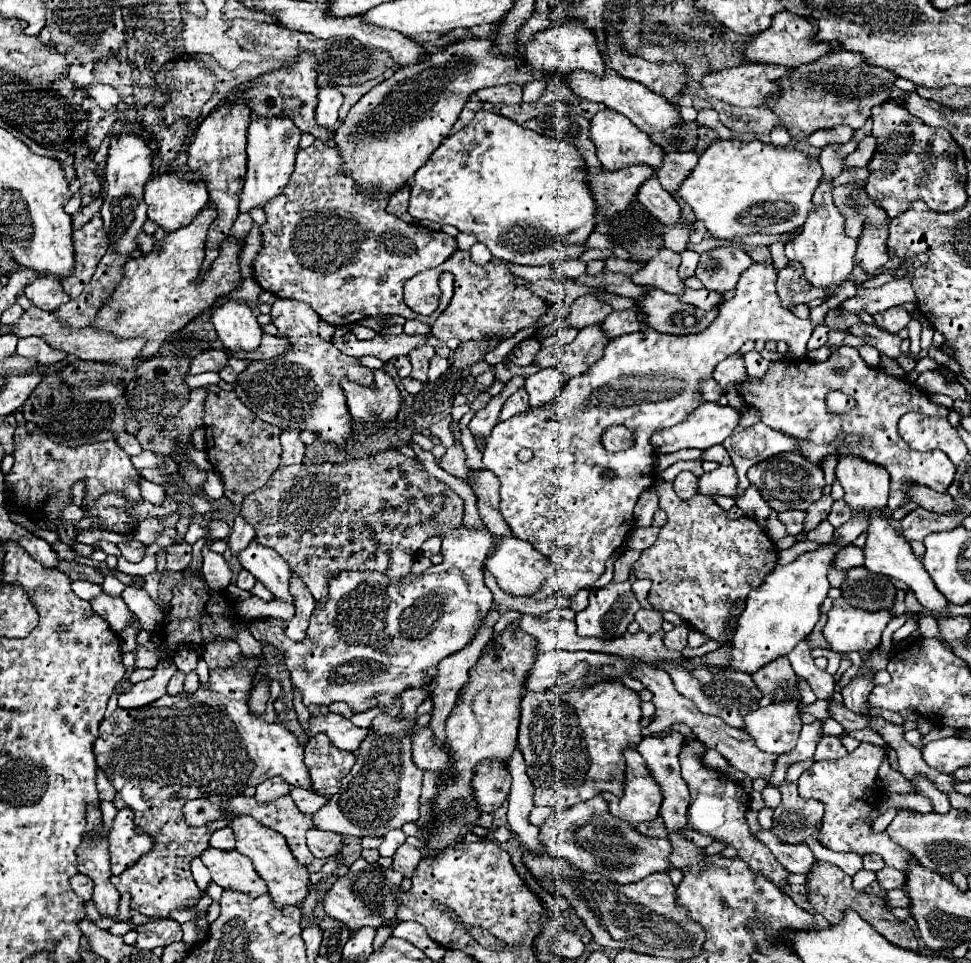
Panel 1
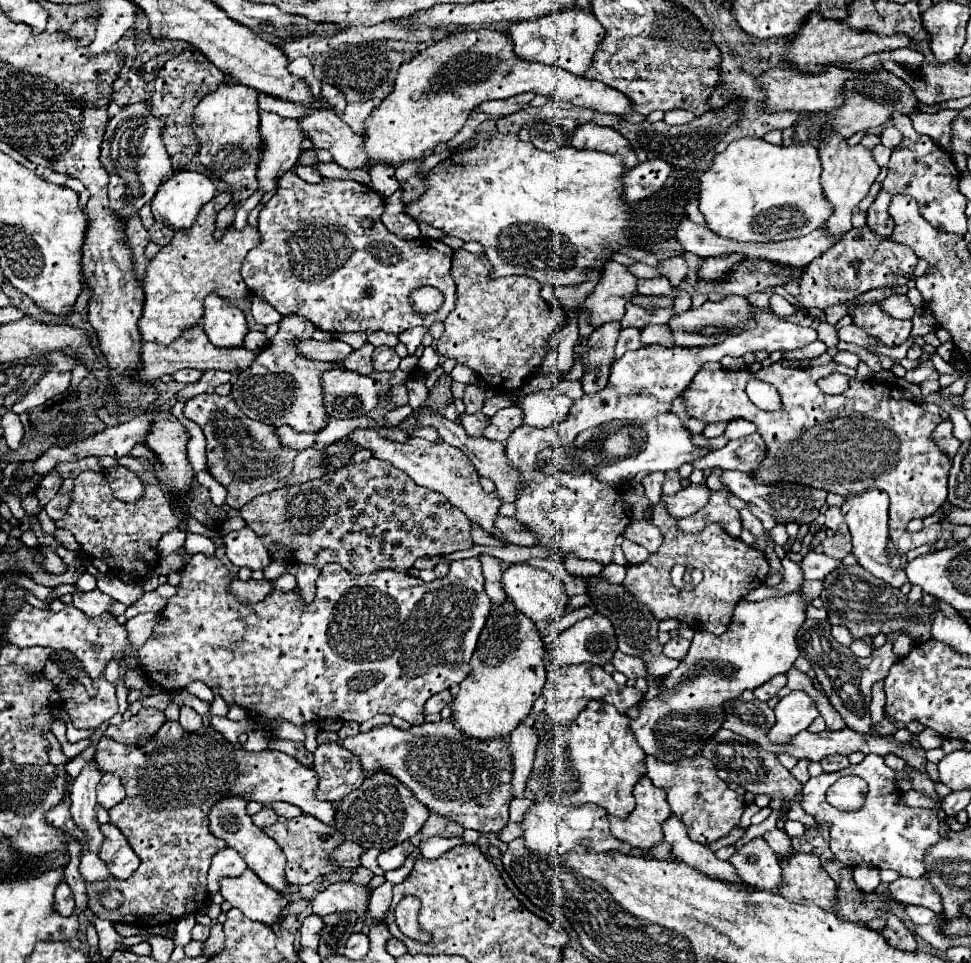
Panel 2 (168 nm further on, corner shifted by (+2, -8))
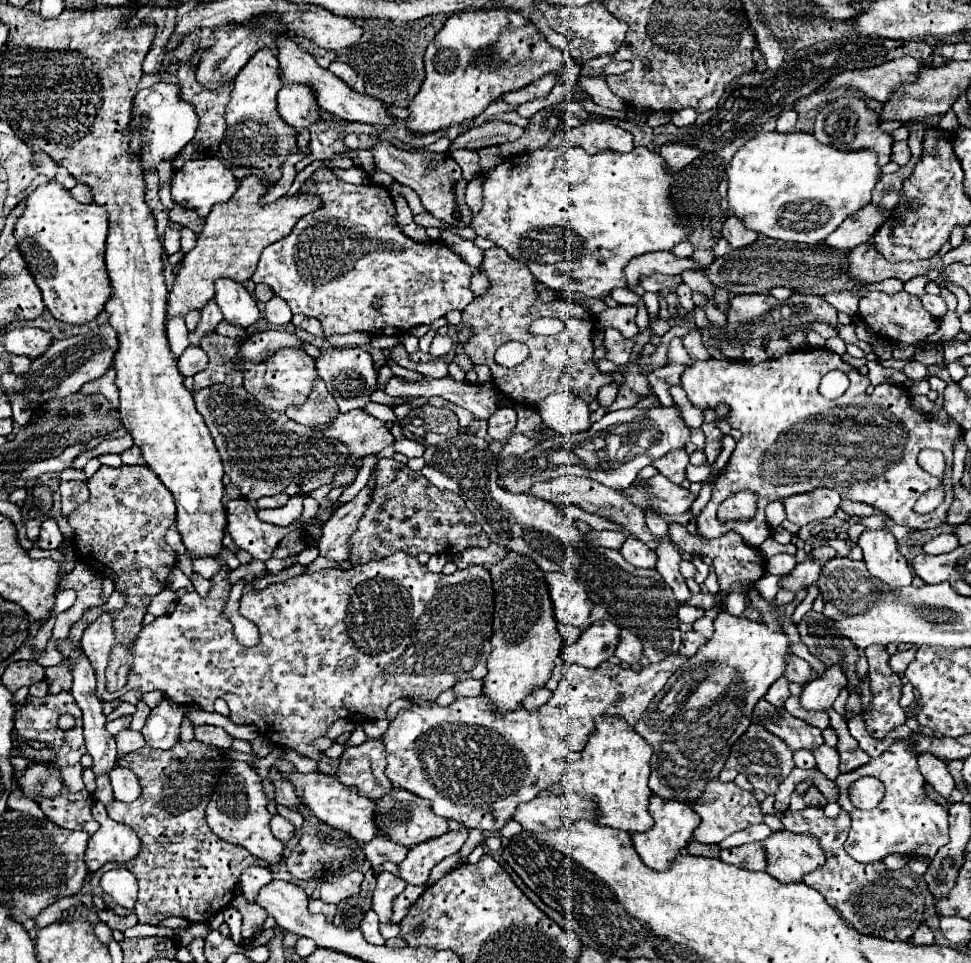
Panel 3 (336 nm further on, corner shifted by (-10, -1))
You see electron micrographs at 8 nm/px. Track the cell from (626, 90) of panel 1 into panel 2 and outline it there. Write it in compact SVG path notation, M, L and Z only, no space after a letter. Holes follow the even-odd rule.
M479 29L479 31L455 31L449 33L445 39L435 41L425 51L417 53L409 63L405 63L399 69L395 91L369 115L367 119L367 131L365 131L365 151L369 155L369 163L389 163L399 167L405 161L415 161L425 155L425 151L433 149L441 141L453 139L459 129L465 125L469 113L479 107L483 101L491 99L507 99L525 91L533 91L537 95L545 95L553 101L567 101L579 107L587 107L601 113L631 113L629 99L623 93L617 93L615 89L609 89L607 85L601 85L601 81L591 81L585 77L577 77L561 67L545 65L545 63L533 63L525 61L515 55L513 41L507 33L495 31L495 29Z

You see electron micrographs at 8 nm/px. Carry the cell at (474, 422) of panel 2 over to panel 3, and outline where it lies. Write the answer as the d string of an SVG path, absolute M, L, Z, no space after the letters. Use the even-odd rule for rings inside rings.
M391 378L385 386L377 386L377 388L383 388L389 396L407 396L407 398L413 398L413 396L441 396L461 408L467 408L475 418L479 420L487 420L495 410L497 410L497 388L493 384L467 384L467 382L455 382L453 378L441 378L441 380L435 380L435 378L423 378L419 382L411 382L411 380L403 380L403 378Z

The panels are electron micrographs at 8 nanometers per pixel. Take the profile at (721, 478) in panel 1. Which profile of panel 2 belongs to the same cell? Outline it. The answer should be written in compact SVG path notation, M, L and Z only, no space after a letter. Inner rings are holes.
M689 485L685 489L681 489L675 495L661 495L661 503L665 505L667 513L675 519L681 517L689 517L693 513L697 513L697 509L701 509L707 501L709 501L709 487L707 485Z

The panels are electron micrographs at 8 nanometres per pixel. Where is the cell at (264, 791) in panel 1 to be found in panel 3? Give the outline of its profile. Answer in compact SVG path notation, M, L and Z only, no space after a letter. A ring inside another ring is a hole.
M275 814L275 816L271 818L271 832L273 832L283 844L287 844L287 842L293 838L295 826L293 826L287 818L283 818L281 814Z

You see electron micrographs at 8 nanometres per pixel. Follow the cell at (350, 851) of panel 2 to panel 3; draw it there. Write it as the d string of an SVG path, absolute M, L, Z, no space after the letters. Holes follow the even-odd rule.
M377 836L371 842L363 844L363 854L371 862L371 866L377 868L377 866L381 866L387 860L389 862L401 862L401 858L405 858L405 854L407 854L407 848Z

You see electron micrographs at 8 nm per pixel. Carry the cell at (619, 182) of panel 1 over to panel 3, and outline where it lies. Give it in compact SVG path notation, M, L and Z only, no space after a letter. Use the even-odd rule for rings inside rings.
M669 144L669 146L661 146L659 154L665 160L665 166L667 166L669 172L679 172L681 168L691 164L699 156L699 150L693 148L693 146Z

